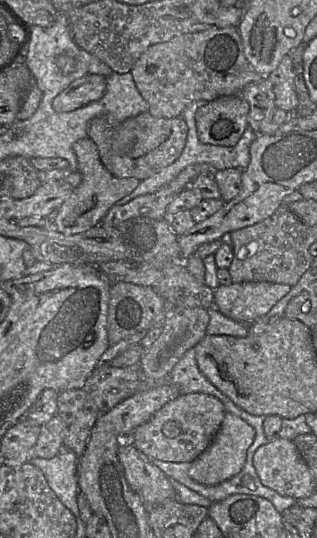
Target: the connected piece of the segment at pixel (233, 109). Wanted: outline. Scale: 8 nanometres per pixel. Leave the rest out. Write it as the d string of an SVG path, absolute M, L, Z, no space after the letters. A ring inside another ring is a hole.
M222 96L195 113L198 139L203 144L233 147L248 128L249 103L241 96Z

